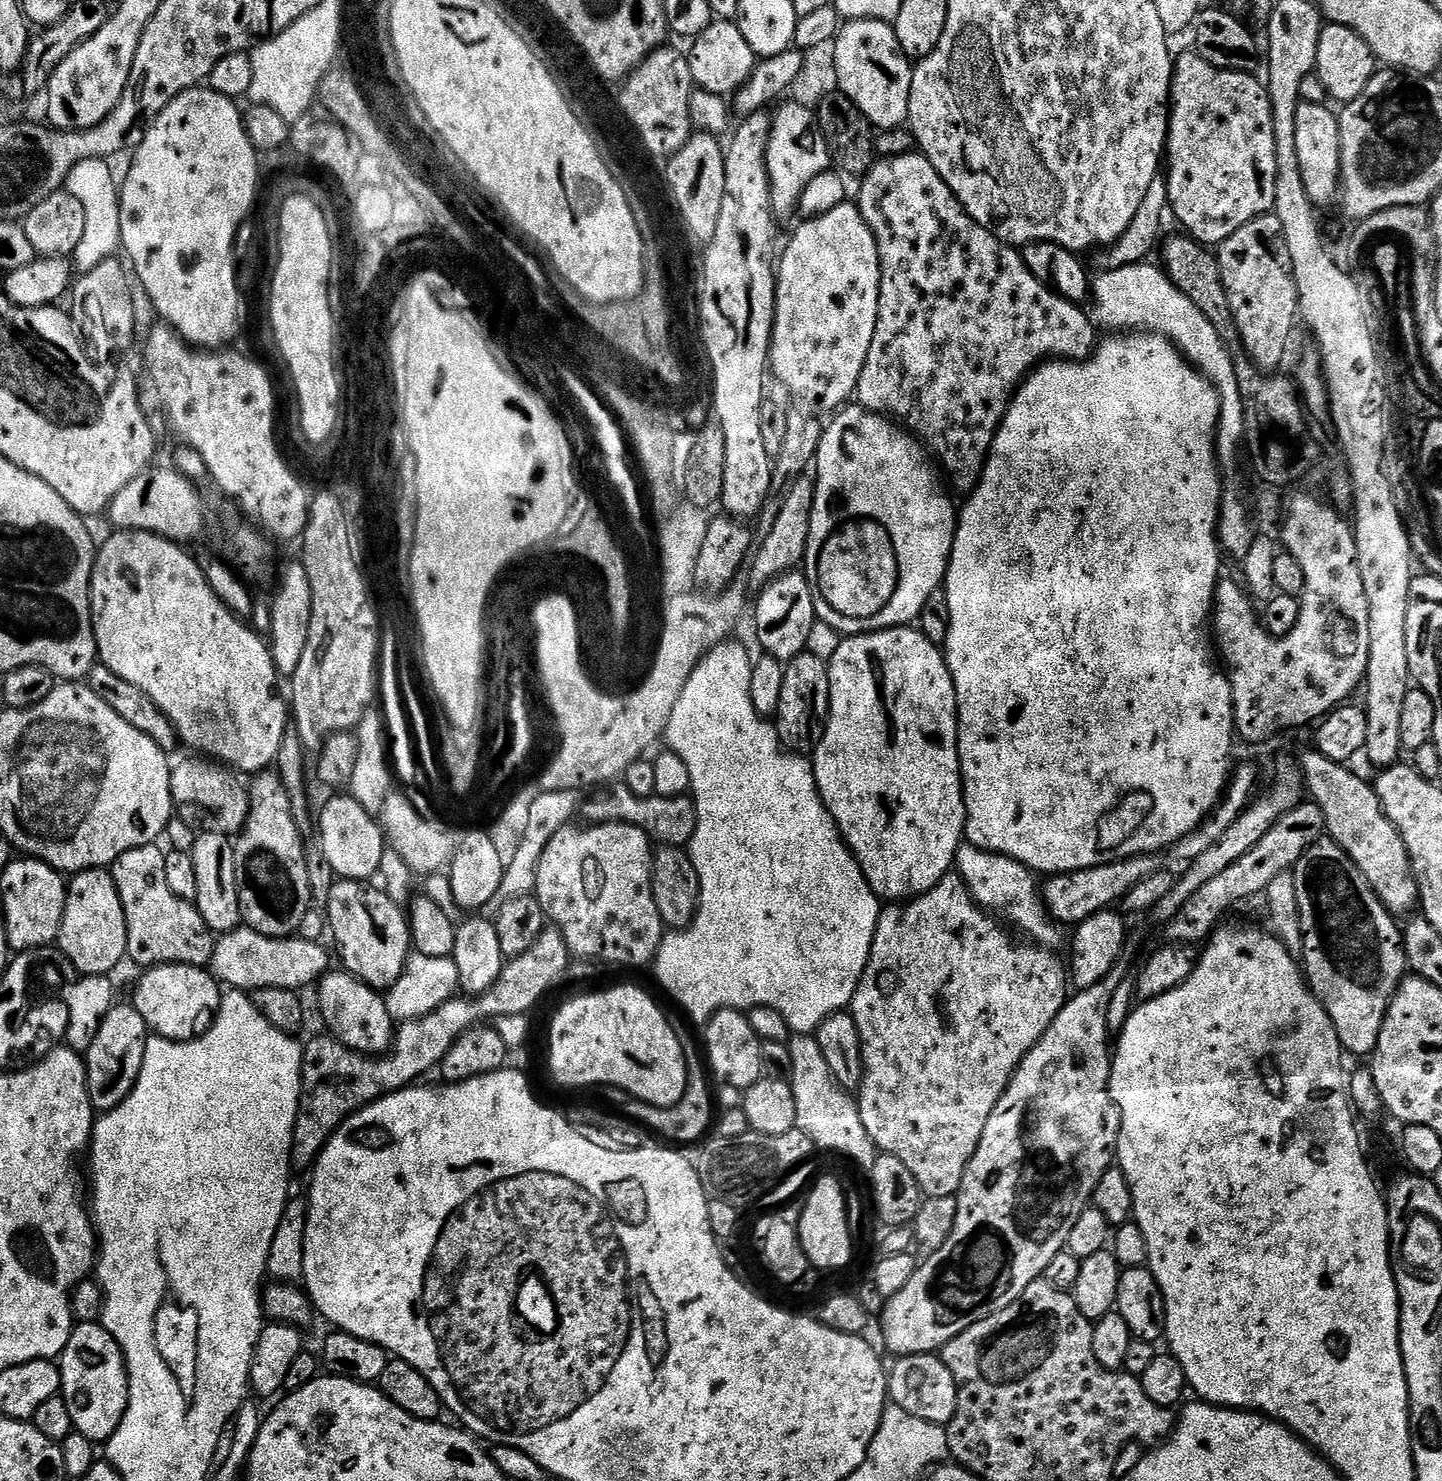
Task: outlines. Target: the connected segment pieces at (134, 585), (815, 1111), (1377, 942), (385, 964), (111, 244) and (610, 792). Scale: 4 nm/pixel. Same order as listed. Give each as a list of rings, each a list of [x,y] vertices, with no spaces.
[[[131,530],[113,531],[113,536],[105,544],[99,545],[96,554],[96,564],[92,567],[92,625],[96,635],[96,651],[99,663],[110,666],[118,678],[126,678],[126,682],[134,682],[138,690],[142,690],[159,706],[162,714],[174,722],[178,730],[181,741],[188,744],[197,753],[211,758],[220,764],[235,770],[237,773],[248,772],[247,774],[259,774],[271,769],[279,754],[279,747],[282,746],[283,736],[290,727],[290,708],[282,697],[276,693],[276,680],[278,673],[276,663],[272,660],[271,647],[252,628],[247,628],[245,621],[239,616],[235,616],[229,608],[222,606],[222,602],[210,590],[210,586],[204,577],[203,567],[195,564],[187,556],[185,549],[173,540],[167,540],[161,536],[156,536],[152,532],[133,532]]]
[[[795,1033],[788,1043],[791,1052],[789,1084],[795,1100],[796,1127],[812,1140],[819,1151],[832,1150],[850,1156],[864,1171],[870,1172],[876,1161],[878,1150],[862,1125],[859,1103],[837,1084],[821,1047],[813,1035]]]
[[[1321,838],[1310,846],[1310,850],[1306,850],[1306,854],[1302,854],[1293,871],[1293,878],[1304,935],[1302,971],[1308,986],[1326,1014],[1330,1014],[1330,1022],[1334,1022],[1334,1030],[1345,1053],[1371,1057],[1378,1046],[1378,1034],[1382,1034],[1382,1022],[1390,1002],[1409,971],[1401,925],[1380,901],[1366,880],[1366,874],[1358,870],[1346,850],[1342,850],[1342,846],[1335,844],[1331,838]]]
[[[343,878],[335,881],[337,884],[328,892],[328,908],[326,915],[331,935],[336,935],[336,948],[340,951],[340,960],[343,971],[348,972],[354,978],[366,982],[366,986],[377,990],[393,988],[402,978],[404,967],[408,957],[413,955],[414,945],[412,942],[412,925],[405,909],[395,904],[383,887],[371,888],[371,883],[362,880],[345,880]]]
[[[83,160],[78,162],[68,174],[66,191],[74,194],[78,202],[86,209],[86,218],[90,226],[84,235],[82,257],[85,269],[91,269],[104,259],[115,257],[121,251],[120,242],[120,190],[118,176],[112,173],[108,160]]]
[[[609,782],[603,786],[597,786],[583,797],[578,809],[579,815],[584,815],[589,825],[593,824],[629,824],[638,830],[642,830],[648,835],[649,840],[660,846],[669,848],[684,848],[691,845],[694,838],[694,830],[698,826],[698,810],[691,795],[675,796],[666,798],[665,796],[647,796],[638,798],[638,794],[633,794],[623,782]]]

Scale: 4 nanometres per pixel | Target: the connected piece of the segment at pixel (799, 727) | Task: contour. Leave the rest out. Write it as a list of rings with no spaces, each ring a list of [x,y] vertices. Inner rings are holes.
[[[805,650],[784,664],[782,702],[778,702],[774,723],[776,733],[780,735],[780,743],[787,751],[793,754],[815,753],[822,742],[822,734],[828,721],[829,702],[830,678],[825,660]]]

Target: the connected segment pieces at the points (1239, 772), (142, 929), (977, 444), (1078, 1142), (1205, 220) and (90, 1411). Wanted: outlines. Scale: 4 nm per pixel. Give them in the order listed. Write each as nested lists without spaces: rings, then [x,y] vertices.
[[[1237,763],[1224,795],[1216,805],[1216,811],[1200,827],[1193,830],[1192,835],[1182,837],[1171,848],[1163,852],[1153,852],[1147,856],[1131,856],[1125,860],[1106,862],[1102,866],[1094,866],[1086,870],[1057,872],[1049,875],[1045,879],[1048,881],[1043,881],[1042,884],[1042,897],[1048,908],[1048,915],[1061,925],[1062,923],[1069,926],[1081,924],[1086,918],[1099,912],[1109,911],[1116,904],[1119,905],[1128,892],[1134,890],[1138,882],[1142,882],[1142,878],[1150,878],[1150,874],[1169,871],[1173,867],[1171,864],[1187,865],[1194,858],[1198,858],[1198,854],[1206,854],[1206,850],[1210,850],[1210,846],[1214,846],[1214,842],[1218,842],[1218,838],[1222,838],[1222,834],[1226,834],[1226,830],[1230,830],[1230,826],[1247,810],[1261,788],[1259,766]]]
[[[159,843],[126,850],[110,866],[122,910],[126,914],[129,961],[143,966],[193,964],[204,968],[212,963],[214,933],[208,929],[195,903],[178,898],[166,883],[166,852]]]
[[[923,154],[885,156],[877,159],[859,184],[858,207],[862,218],[870,226],[870,230],[878,242],[880,297],[878,298],[878,322],[874,326],[874,338],[870,342],[870,350],[866,354],[864,369],[858,378],[855,399],[858,401],[859,407],[864,408],[867,412],[887,416],[889,420],[919,437],[930,449],[931,455],[935,457],[938,464],[938,459],[940,459],[939,467],[941,469],[944,467],[952,475],[953,486],[958,491],[964,492],[963,494],[971,493],[972,489],[976,487],[976,481],[984,472],[988,452],[992,448],[1000,423],[1004,421],[1004,415],[1008,413],[1008,405],[1012,403],[1017,388],[1024,383],[1028,373],[1049,358],[1077,362],[1087,360],[1098,343],[1097,329],[1094,327],[1089,313],[1083,307],[1074,305],[1069,300],[1060,299],[1045,281],[1044,285],[1036,277],[1037,273],[1033,269],[1024,265],[1024,257],[1015,247],[999,240],[993,232],[989,232],[968,215],[968,211],[960,205],[959,198],[952,193],[950,186],[946,186],[946,182],[938,174],[938,170],[934,170],[932,163]]]
[[[1121,962],[1113,966],[1110,974],[1102,978],[1089,988],[1079,989],[1065,1004],[1064,1009],[1054,1018],[1054,1022],[1046,1030],[1046,1034],[1026,1054],[1026,1058],[1016,1067],[1016,1073],[1012,1075],[1012,1081],[1006,1086],[1002,1098],[998,1098],[998,1106],[994,1106],[994,1114],[990,1114],[990,1122],[986,1122],[986,1130],[982,1130],[982,1142],[978,1150],[974,1150],[974,1158],[970,1158],[970,1166],[966,1166],[966,1174],[962,1178],[962,1186],[956,1196],[958,1202],[958,1218],[954,1218],[954,1230],[950,1230],[950,1238],[946,1238],[946,1246],[938,1250],[938,1254],[927,1257],[917,1267],[914,1278],[893,1296],[887,1297],[884,1312],[878,1317],[880,1332],[884,1335],[884,1344],[893,1352],[893,1357],[922,1356],[925,1354],[939,1353],[962,1330],[970,1330],[974,1322],[982,1322],[982,1318],[990,1318],[990,1314],[998,1314],[998,1310],[1006,1310],[1010,1302],[1014,1302],[1030,1286],[1030,1282],[1041,1279],[1050,1266],[1054,1254],[1065,1251],[1070,1229],[1078,1217],[1082,1215],[1092,1204],[1092,1196],[1096,1193],[1098,1182],[1102,1182],[1102,1174],[1113,1167],[1116,1154],[1116,1143],[1120,1133],[1120,1111],[1116,1103],[1112,1101],[1110,1086],[1110,1074],[1112,1073],[1113,1053],[1110,1051],[1110,1033],[1108,1030],[1108,1011],[1110,1010],[1110,998],[1112,992],[1122,986],[1122,982],[1129,979],[1130,972],[1127,963]]]
[[[1195,50],[1175,57],[1168,117],[1168,208],[1199,244],[1218,246],[1234,230],[1275,209],[1274,116],[1265,81],[1210,66]]]
[[[77,1323],[72,1329],[63,1352],[58,1357],[58,1367],[60,1370],[60,1390],[66,1406],[70,1406],[73,1429],[82,1433],[87,1440],[107,1442],[114,1434],[114,1430],[118,1430],[118,1426],[128,1409],[128,1367],[124,1364],[124,1355],[118,1342],[114,1342],[114,1338],[104,1328],[103,1323]]]

